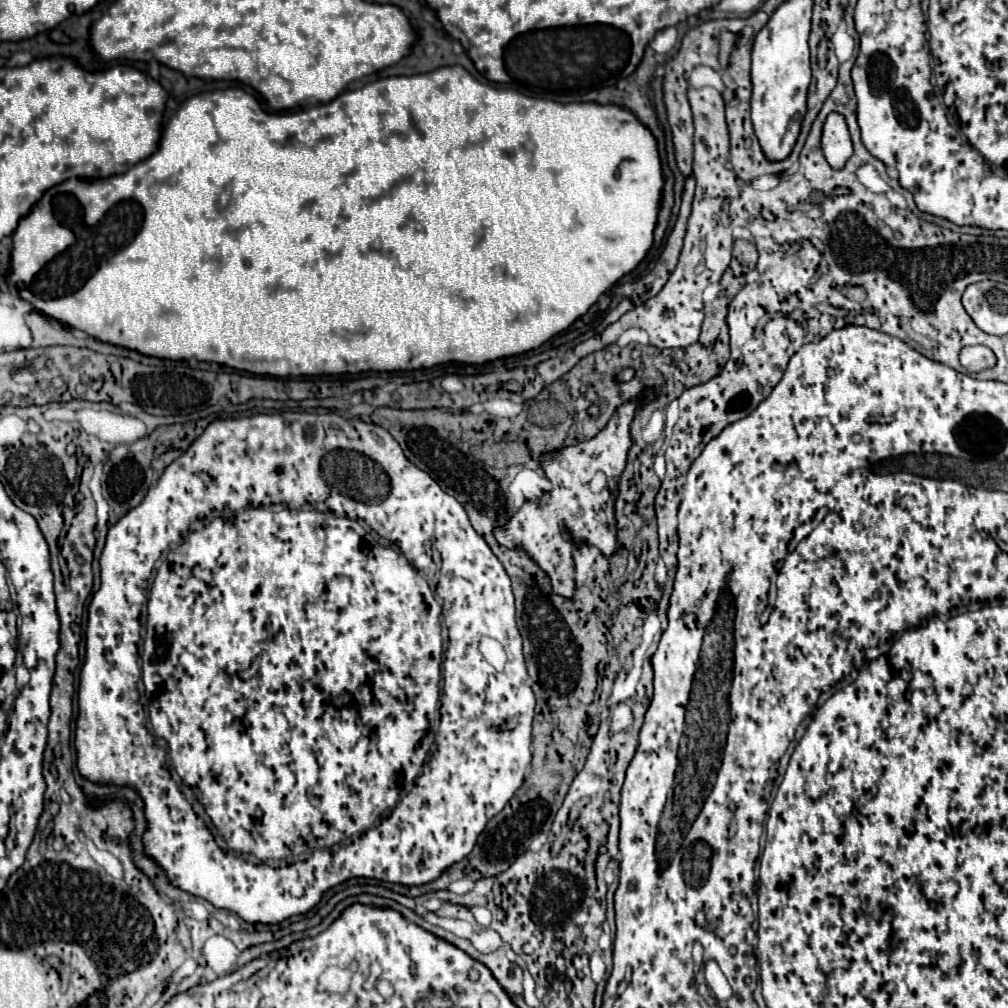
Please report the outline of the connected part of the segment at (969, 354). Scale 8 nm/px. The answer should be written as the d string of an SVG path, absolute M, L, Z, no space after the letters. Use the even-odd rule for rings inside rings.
M965 346L961 350L959 358L961 358L961 364L965 366L965 370L969 370L969 372L981 372L995 364L993 352L989 352L989 348L985 348L985 346Z

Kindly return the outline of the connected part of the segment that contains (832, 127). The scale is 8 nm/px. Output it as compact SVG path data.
M831 112L823 124L821 136L823 154L833 168L843 168L849 156L853 154L853 142L845 118L839 112Z

